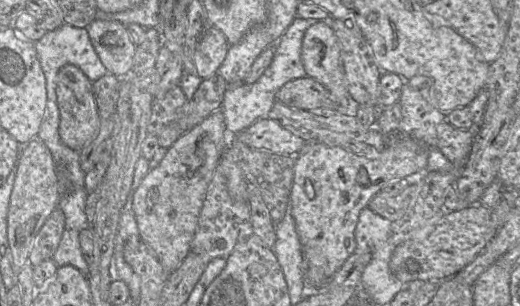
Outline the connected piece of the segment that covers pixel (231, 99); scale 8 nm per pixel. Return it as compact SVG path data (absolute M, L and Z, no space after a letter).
M330 16L325 20L296 17L274 46L274 57L262 76L252 84L238 84L227 87L221 110L229 135L236 135L250 127L259 119L267 118L276 101L276 93L287 82L307 76L301 59L304 34L312 24L325 21L329 25Z

